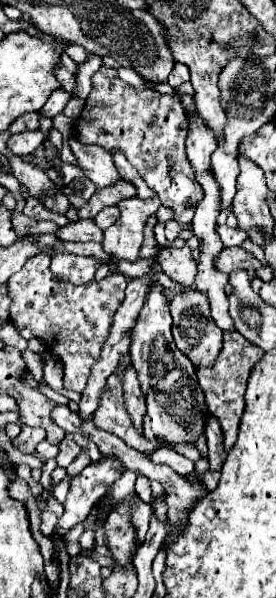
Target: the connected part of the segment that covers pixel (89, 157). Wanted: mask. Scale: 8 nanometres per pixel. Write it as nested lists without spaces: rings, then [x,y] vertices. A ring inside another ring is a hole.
[[[75,134],[71,136],[69,144],[71,144],[73,154],[79,160],[79,166],[87,172],[89,180],[97,188],[107,188],[107,186],[113,186],[113,184],[117,184],[121,180],[119,172],[117,172],[117,166],[113,162],[113,156],[107,150],[103,150],[99,146],[79,144]]]

